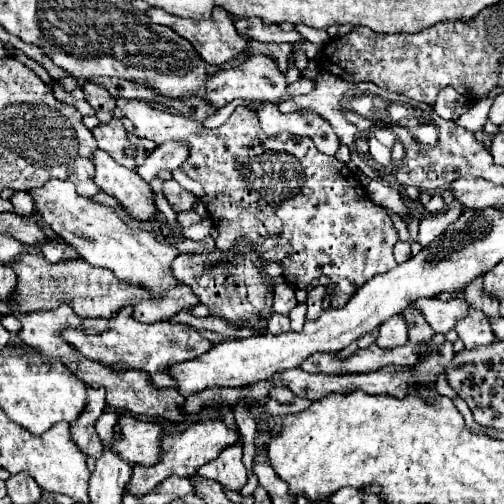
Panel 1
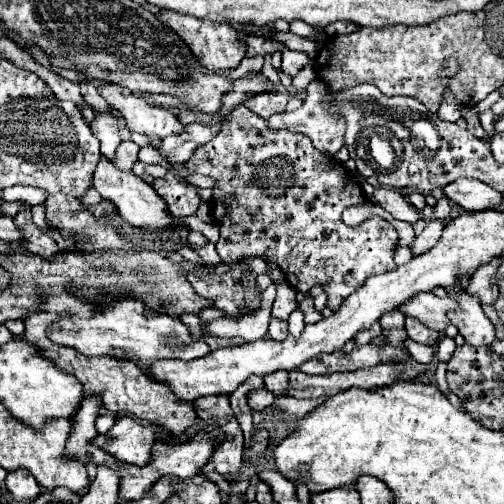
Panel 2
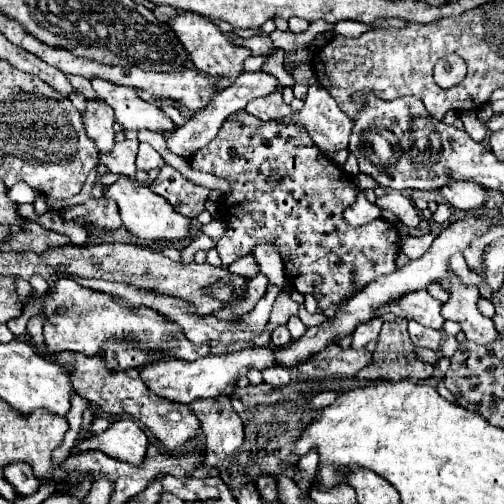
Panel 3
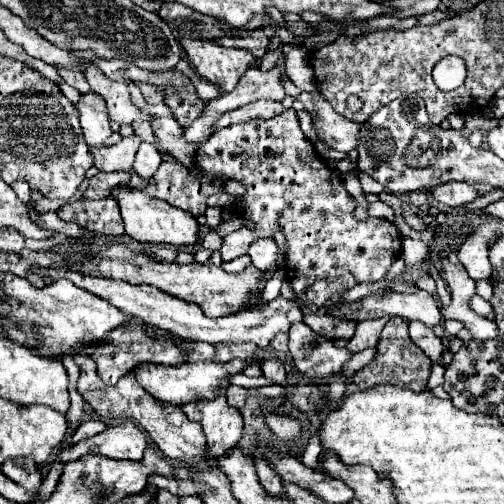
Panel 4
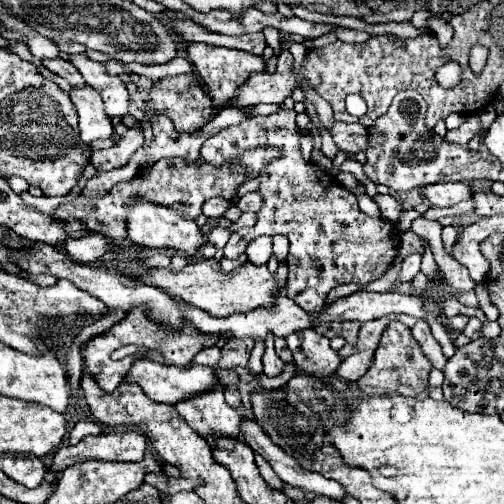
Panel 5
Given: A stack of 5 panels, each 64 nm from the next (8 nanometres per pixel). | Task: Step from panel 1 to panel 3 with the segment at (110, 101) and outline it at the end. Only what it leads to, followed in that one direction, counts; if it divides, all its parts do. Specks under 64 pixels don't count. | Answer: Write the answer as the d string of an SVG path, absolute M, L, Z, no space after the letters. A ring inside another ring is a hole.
M66 74L66 78L68 78L70 86L72 86L76 92L84 94L88 100L98 100L98 96L96 96L92 84L90 84L86 78L82 78L82 76L74 76L74 74Z

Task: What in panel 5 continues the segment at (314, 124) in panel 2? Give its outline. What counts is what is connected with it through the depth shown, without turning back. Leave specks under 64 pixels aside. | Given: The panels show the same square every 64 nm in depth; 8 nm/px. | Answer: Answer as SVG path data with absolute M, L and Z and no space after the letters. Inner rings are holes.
M334 122L332 130L330 130L334 142L338 144L340 150L350 152L350 154L358 154L358 152L366 152L368 148L368 130L354 122L354 124L344 124L344 122Z

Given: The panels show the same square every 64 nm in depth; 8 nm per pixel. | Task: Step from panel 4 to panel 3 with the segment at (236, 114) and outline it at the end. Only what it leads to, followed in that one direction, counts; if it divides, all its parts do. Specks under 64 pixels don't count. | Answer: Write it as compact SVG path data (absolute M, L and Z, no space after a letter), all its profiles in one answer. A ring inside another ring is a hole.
M274 92L268 98L256 98L256 100L248 102L244 112L252 114L256 118L262 118L262 120L272 120L272 118L282 118L282 116L292 114L292 108L284 104L282 94Z

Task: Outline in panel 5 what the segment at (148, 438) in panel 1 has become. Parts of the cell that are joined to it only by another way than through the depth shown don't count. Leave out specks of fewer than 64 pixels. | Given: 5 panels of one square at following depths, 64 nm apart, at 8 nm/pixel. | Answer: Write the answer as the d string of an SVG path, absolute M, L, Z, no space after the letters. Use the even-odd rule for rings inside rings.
M110 432L88 436L74 446L62 446L54 454L50 470L64 472L64 468L84 460L104 462L140 462L144 458L146 440L138 432Z

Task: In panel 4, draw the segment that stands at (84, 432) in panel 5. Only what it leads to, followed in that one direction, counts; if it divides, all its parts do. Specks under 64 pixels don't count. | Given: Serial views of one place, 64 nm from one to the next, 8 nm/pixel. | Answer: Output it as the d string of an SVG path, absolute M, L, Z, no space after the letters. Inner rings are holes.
M86 420L80 424L71 437L71 443L75 444L90 436L94 436L103 432L106 429L106 425L102 424L98 420Z

